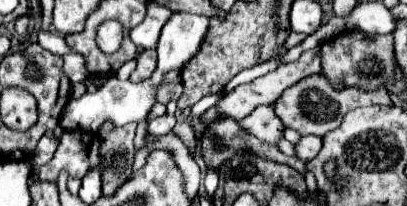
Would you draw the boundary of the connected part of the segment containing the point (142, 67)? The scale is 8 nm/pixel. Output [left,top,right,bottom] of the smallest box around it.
[131,49,157,83]

